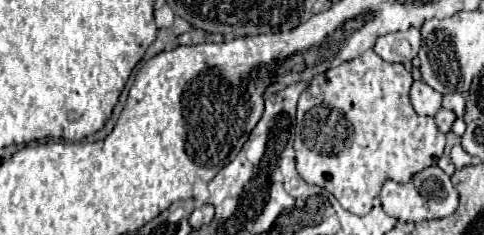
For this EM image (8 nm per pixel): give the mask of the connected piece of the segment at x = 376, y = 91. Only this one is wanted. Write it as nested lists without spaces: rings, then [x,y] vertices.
[[[373,50],[313,78],[297,106],[295,152],[299,176],[309,184],[329,190],[351,214],[363,216],[373,208],[373,200],[387,180],[405,184],[423,168],[437,164],[443,156],[445,134],[437,130],[433,118],[417,116],[417,112],[413,112],[409,102],[411,82],[413,78],[403,64],[385,62]]]

